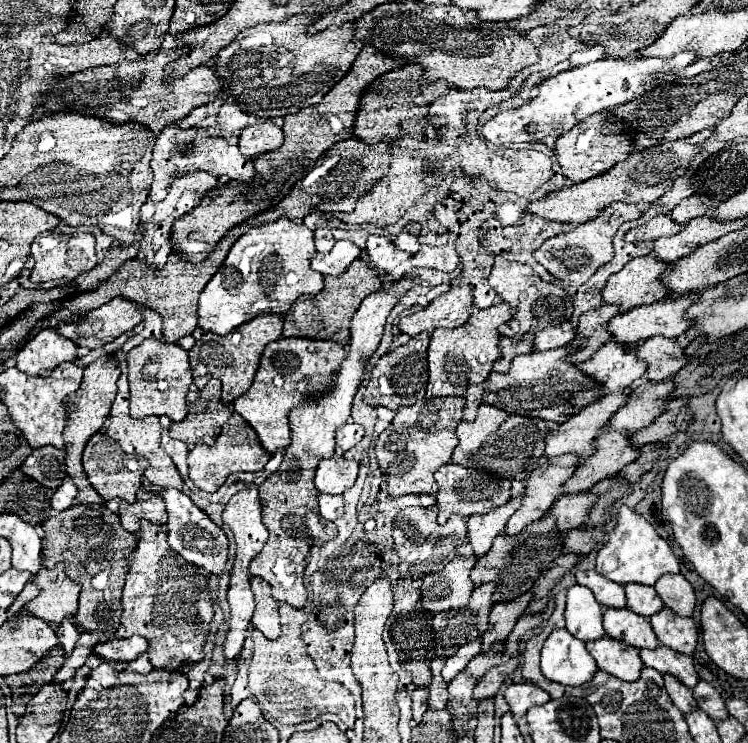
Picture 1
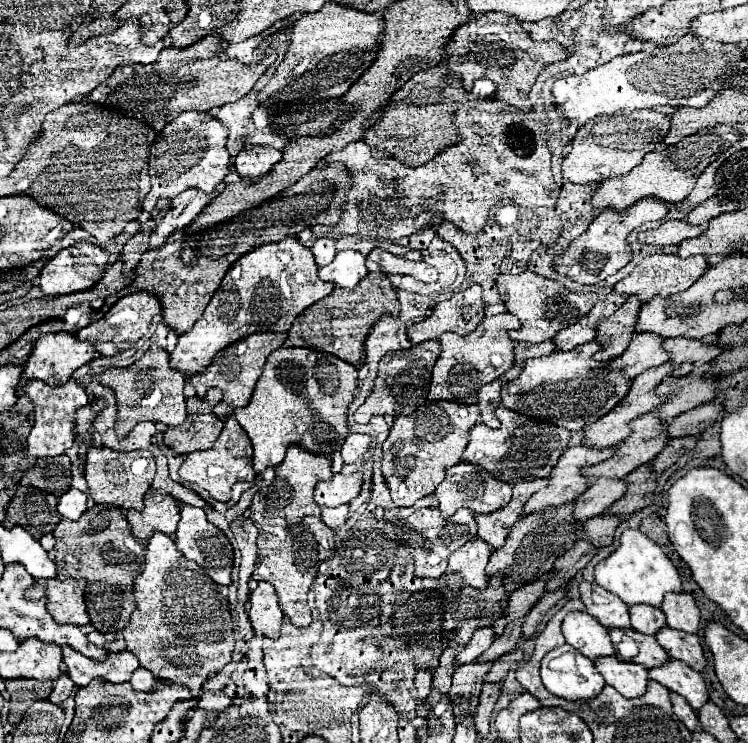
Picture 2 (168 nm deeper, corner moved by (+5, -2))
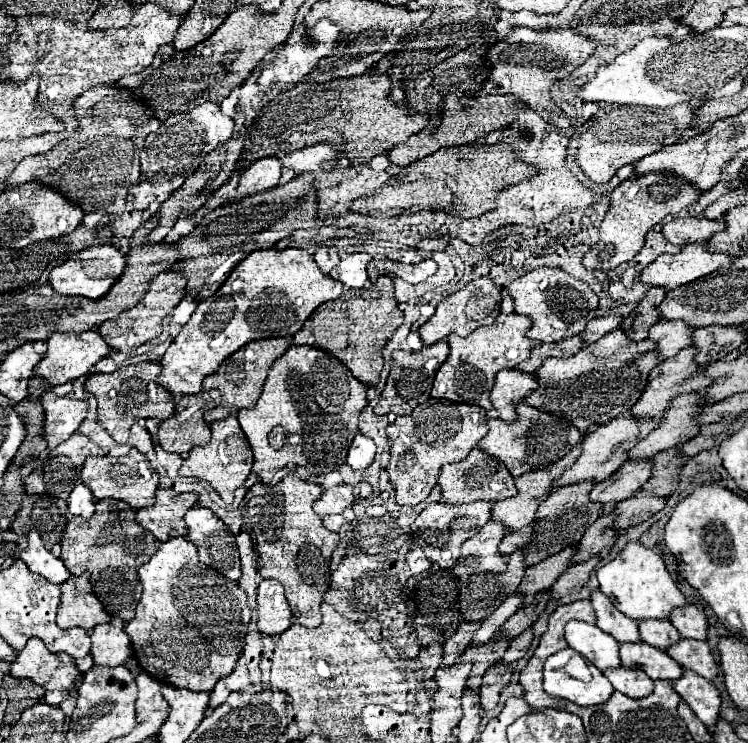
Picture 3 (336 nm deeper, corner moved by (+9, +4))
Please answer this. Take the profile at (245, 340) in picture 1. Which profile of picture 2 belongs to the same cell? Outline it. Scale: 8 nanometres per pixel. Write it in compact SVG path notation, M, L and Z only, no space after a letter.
M252 333L252 335L244 337L244 341L236 341L236 345L222 349L220 353L216 353L216 357L212 359L212 365L208 365L208 369L204 369L204 373L196 373L196 377L190 377L190 383L196 389L196 395L204 397L206 389L220 387L224 391L222 405L226 405L228 411L232 411L234 407L248 405L254 385L256 385L258 377L262 375L262 367L266 363L266 357L274 349L282 347L284 339L286 339L286 333Z

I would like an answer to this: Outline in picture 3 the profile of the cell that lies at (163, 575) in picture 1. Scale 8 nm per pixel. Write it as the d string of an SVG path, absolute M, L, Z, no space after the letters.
M172 537L166 543L158 543L158 551L148 563L138 569L144 593L136 607L134 619L126 625L126 633L132 639L134 657L138 665L164 685L174 685L190 691L212 691L214 685L230 675L244 649L244 637L252 619L248 607L248 595L238 583L226 579L218 571L204 567L198 559L196 545L186 537Z

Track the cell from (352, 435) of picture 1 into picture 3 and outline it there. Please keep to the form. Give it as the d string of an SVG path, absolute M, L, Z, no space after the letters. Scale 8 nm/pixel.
M358 433L350 445L350 451L348 451L348 459L346 463L356 469L356 471L362 471L366 467L372 465L374 461L374 453L376 453L376 445L370 437L364 437L362 433Z

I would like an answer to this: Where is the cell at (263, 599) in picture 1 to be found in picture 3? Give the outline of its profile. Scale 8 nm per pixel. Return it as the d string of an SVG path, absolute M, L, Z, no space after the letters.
M262 581L258 587L258 631L264 635L280 635L292 623L292 611L284 597L284 587L274 581Z

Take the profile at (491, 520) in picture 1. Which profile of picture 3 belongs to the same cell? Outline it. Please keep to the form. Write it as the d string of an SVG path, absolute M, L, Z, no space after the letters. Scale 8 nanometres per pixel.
M580 445L572 447L570 453L566 453L560 461L548 465L546 469L538 469L538 471L520 475L516 479L518 495L496 501L494 509L492 509L492 519L502 521L512 531L518 531L524 525L532 523L536 519L538 505L550 495L554 481L560 479L560 475L568 467L572 467L572 463L576 463L578 457L580 457Z

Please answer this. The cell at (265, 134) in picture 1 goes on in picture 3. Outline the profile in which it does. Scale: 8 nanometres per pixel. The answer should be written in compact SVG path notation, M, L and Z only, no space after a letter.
M276 157L258 159L242 171L240 183L238 183L238 193L240 195L254 195L254 193L268 191L278 185L280 173L282 173L282 165Z

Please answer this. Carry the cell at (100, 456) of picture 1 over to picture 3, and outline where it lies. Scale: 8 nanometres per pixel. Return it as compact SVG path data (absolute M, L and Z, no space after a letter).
M130 449L126 457L88 457L80 477L96 499L118 499L134 509L150 507L158 489L158 473L138 449Z

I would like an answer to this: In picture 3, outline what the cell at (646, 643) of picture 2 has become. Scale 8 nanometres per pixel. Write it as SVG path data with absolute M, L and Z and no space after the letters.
M624 643L620 645L620 659L626 669L642 669L650 679L672 681L682 675L682 667L664 651L648 643Z

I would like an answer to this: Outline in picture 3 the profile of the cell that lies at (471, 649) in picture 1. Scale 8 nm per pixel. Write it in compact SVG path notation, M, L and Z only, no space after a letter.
M520 591L508 595L506 601L504 601L500 607L496 607L496 609L480 623L478 631L472 635L472 643L474 643L474 645L486 643L486 641L520 609L522 601L524 601L524 595L522 595Z

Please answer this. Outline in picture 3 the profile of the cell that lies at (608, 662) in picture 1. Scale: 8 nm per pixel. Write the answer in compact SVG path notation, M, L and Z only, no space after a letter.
M620 667L620 669L608 669L608 671L604 671L604 675L616 691L620 691L622 695L632 697L632 699L648 697L654 691L654 681L648 679L648 675L640 669Z

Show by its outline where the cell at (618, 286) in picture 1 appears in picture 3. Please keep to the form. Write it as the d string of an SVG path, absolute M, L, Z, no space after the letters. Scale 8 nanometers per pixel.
M692 243L676 255L660 255L644 269L640 281L646 285L676 289L702 279L720 267L728 267L732 261L730 255L710 253L704 245Z

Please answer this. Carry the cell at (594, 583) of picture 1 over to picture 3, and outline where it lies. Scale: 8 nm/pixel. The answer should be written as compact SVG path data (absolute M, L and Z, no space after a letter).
M592 591L592 605L596 611L596 625L612 635L618 643L640 643L640 631L638 623L634 619L628 619L622 615L602 591Z

